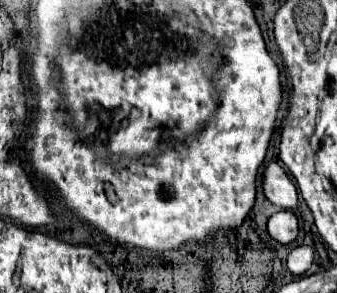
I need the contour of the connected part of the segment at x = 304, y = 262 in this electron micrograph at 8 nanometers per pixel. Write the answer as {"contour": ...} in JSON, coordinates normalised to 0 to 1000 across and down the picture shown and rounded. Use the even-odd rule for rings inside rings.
{"contour":[[[887,840],[887,846],[864,853],[864,867],[852,881],[852,922],[875,942],[893,942],[911,928],[923,894],[929,894],[929,853],[917,840]]]}

